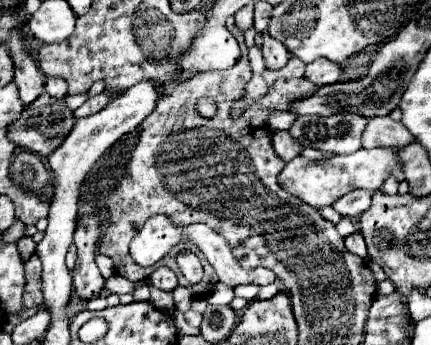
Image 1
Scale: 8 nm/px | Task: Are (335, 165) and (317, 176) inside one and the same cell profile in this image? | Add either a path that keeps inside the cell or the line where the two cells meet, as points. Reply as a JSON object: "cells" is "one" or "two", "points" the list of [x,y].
{"cells":"one","points":[[328,177]]}

